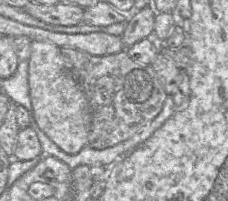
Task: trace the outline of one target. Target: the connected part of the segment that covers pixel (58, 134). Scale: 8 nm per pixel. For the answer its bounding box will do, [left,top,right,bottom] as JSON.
[28,40,91,153]

